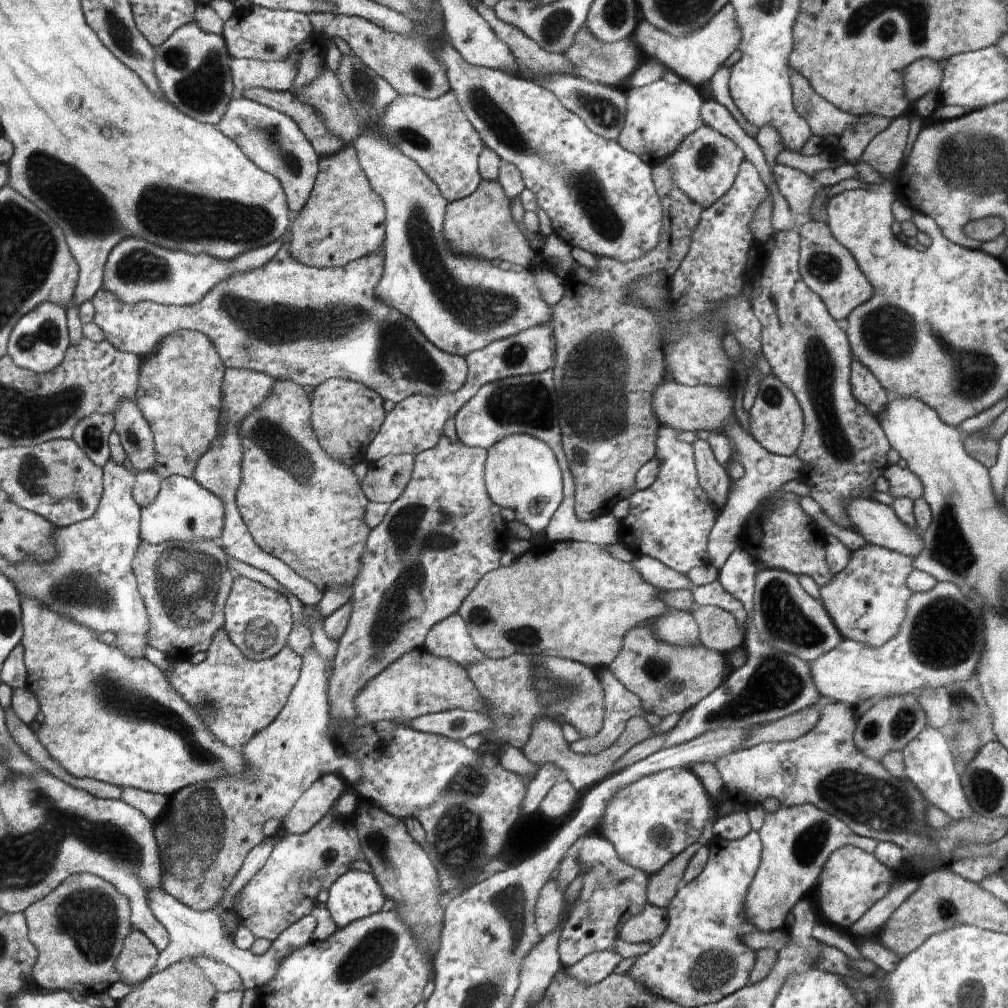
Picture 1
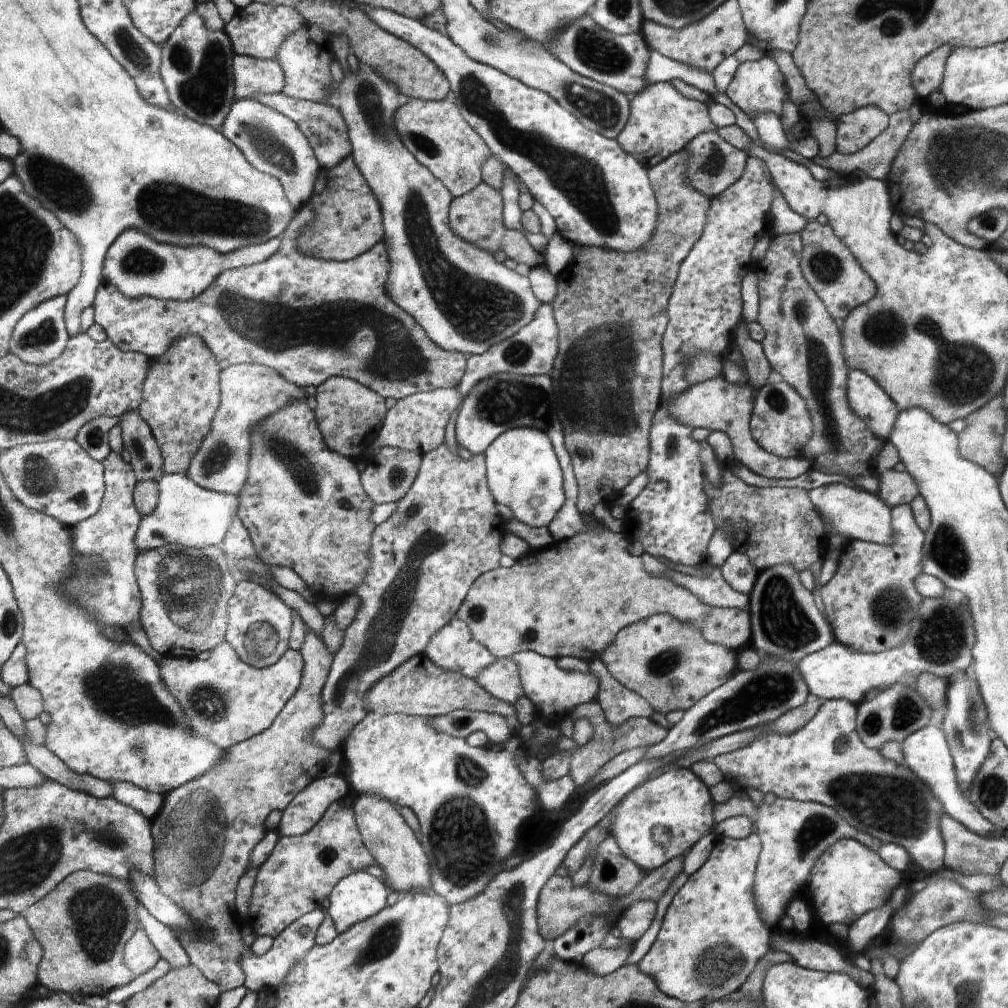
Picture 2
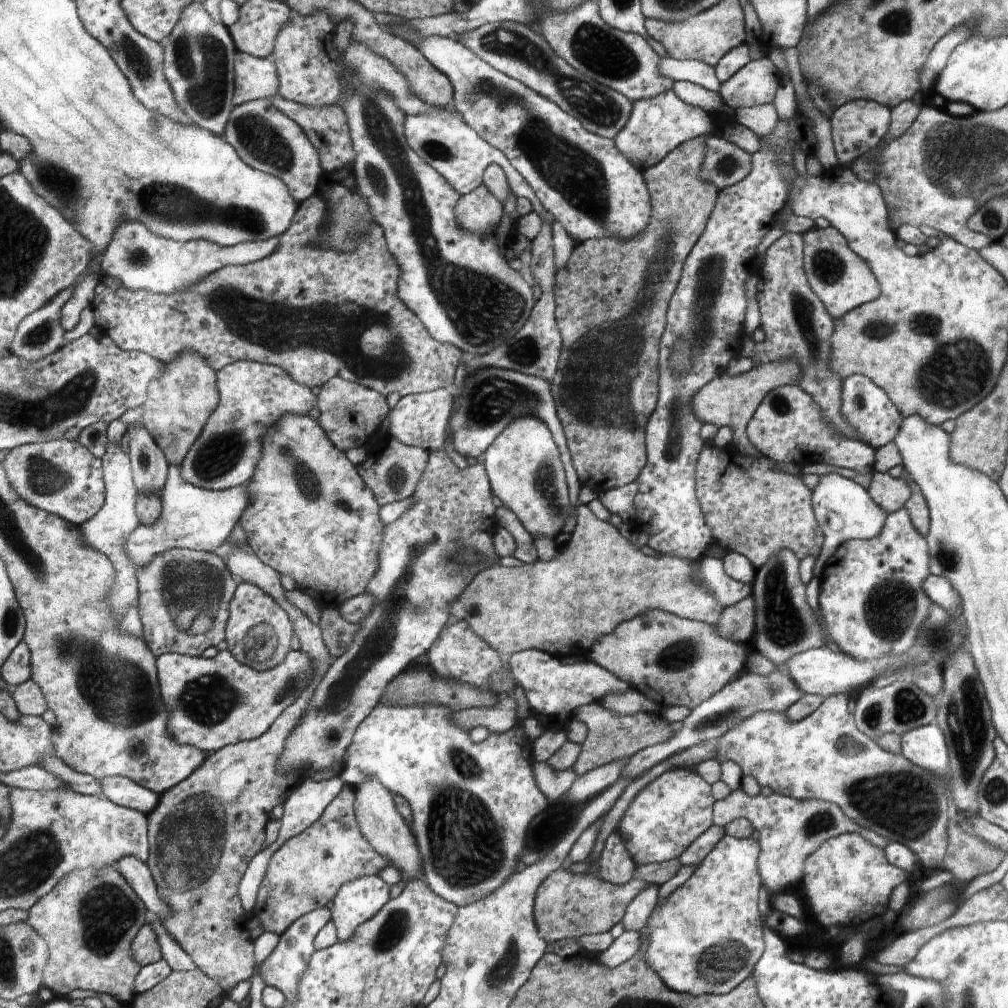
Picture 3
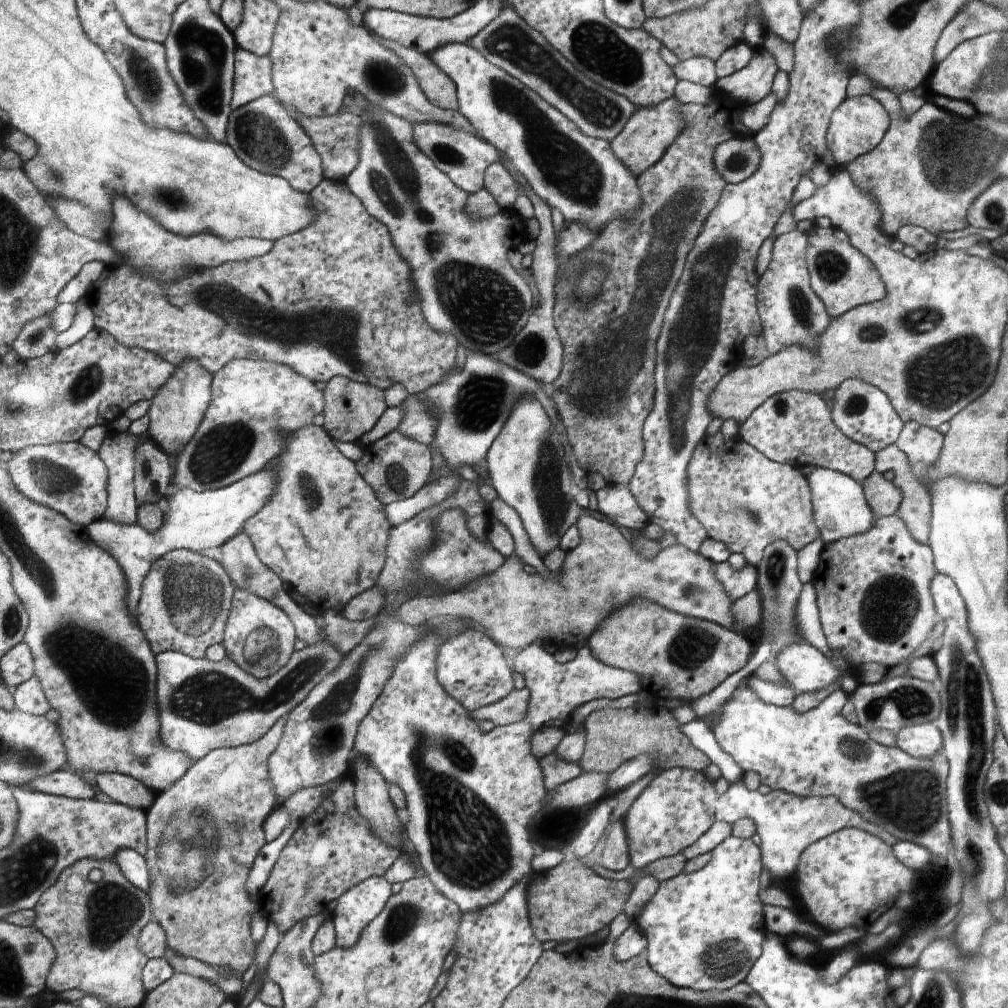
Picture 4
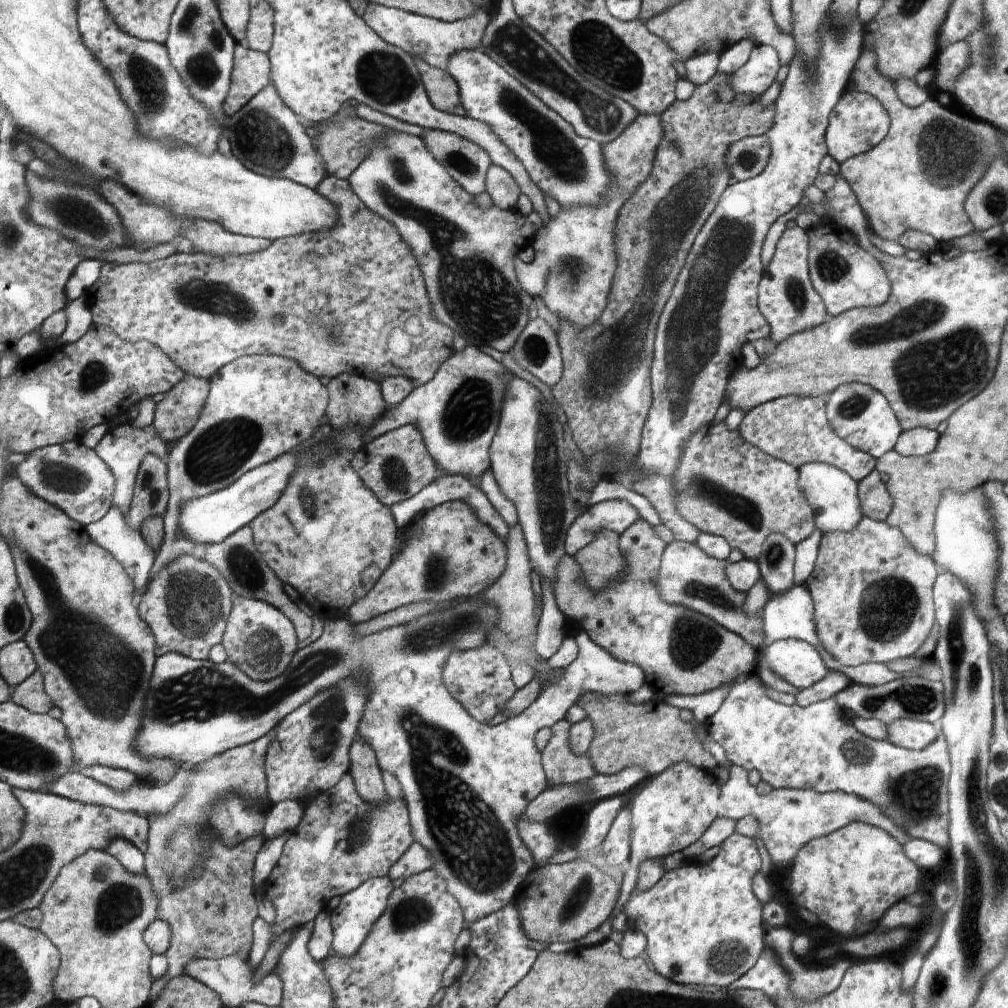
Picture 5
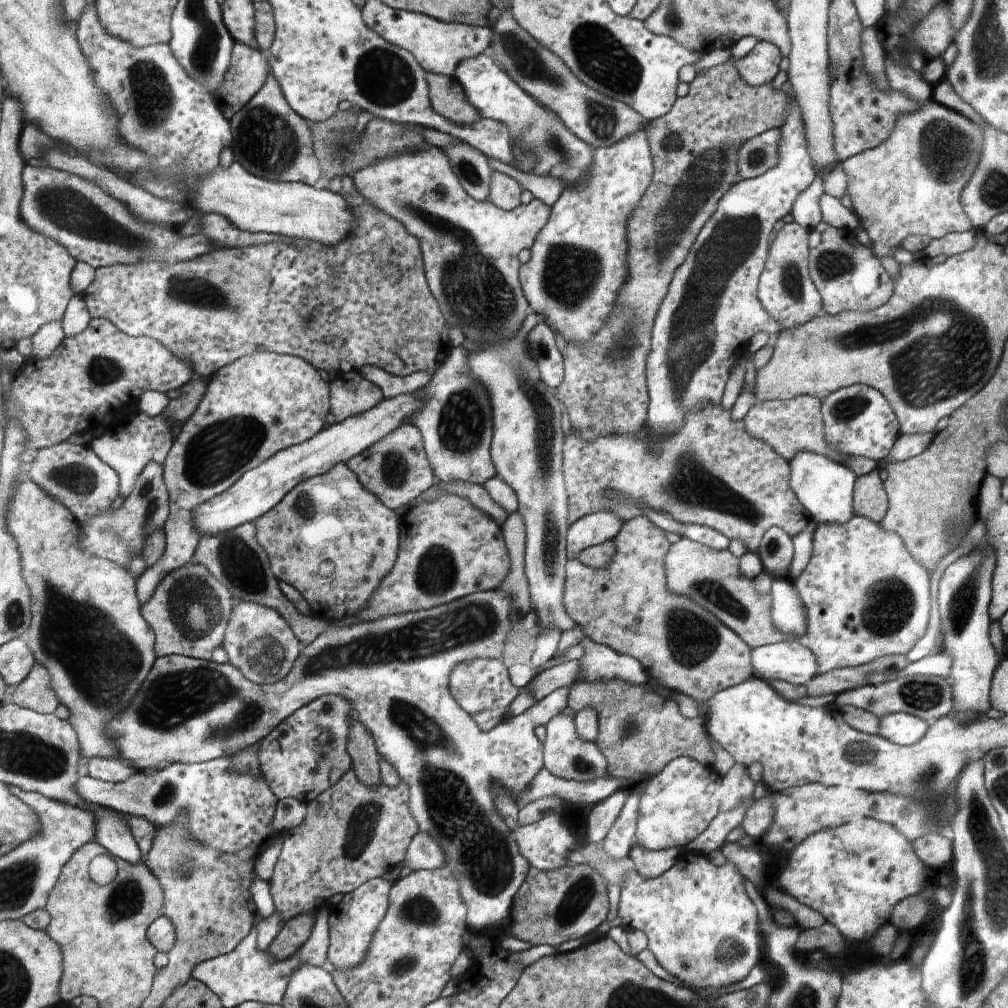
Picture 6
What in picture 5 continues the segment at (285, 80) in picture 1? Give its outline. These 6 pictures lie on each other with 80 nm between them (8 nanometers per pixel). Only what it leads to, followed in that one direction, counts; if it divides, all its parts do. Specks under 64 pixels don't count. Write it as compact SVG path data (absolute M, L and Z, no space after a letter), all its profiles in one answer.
M237 43L232 84L224 112L231 117L271 81L271 64L267 53Z

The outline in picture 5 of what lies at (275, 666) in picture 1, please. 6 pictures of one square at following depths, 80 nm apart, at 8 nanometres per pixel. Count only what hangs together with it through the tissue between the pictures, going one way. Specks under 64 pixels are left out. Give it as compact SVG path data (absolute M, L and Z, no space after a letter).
M482 595L456 600L449 608L438 609L436 613L366 636L359 635L348 618L328 619L322 635L298 649L292 664L280 677L267 681L251 679L227 660L214 663L210 659L196 660L178 653L160 655L149 682L146 706L150 706L144 710L146 726L142 725L134 748L146 759L170 759L197 766L214 755L257 741L315 694L357 675L369 691L357 736L370 743L376 751L387 796L402 799L408 804L413 838L432 853L435 860L433 869L446 879L449 891L461 903L466 922L471 925L509 905L516 888L534 866L533 856L522 842L516 823L522 814L526 814L531 802L548 788L535 734L541 728L551 727L564 719L568 709L577 704L578 697L585 692L630 695L645 683L640 666L614 658L580 630L575 637L578 657L565 668L548 668L547 661L538 657L535 650L530 652L525 663L538 669L532 668L542 690L526 710L493 726L479 723L450 694L444 683L444 668L451 652L477 649L490 642L500 621L499 606Z

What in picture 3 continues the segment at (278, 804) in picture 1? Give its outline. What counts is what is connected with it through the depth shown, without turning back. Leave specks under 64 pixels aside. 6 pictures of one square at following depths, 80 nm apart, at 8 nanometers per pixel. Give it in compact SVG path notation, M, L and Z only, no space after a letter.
M228 544L228 546L226 562L233 575L238 577L239 581L260 587L286 610L292 620L293 630L300 640L299 650L309 655L311 662L314 662L315 676L305 692L284 710L268 732L254 740L226 745L214 753L209 753L206 762L202 762L200 768L196 769L190 777L186 777L180 784L159 795L156 808L148 815L150 854L146 863L151 870L160 898L170 910L160 922L168 934L171 934L172 938L188 952L189 957L197 963L197 968L214 979L214 982L219 983L226 993L240 982L249 979L256 965L254 939L248 927L249 917L240 902L238 883L250 861L265 844L265 829L271 820L272 809L280 803L284 804L290 793L302 784L302 778L306 780L301 771L280 772L280 758L284 756L290 736L304 720L312 704L312 696L331 664L331 655L321 634L321 627L288 602L286 590L280 586L280 576L277 571L263 563L249 545Z

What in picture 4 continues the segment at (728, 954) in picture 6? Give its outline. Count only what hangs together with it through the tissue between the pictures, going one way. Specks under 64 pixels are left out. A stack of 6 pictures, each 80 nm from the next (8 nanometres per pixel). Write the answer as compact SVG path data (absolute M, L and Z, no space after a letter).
M730 835L712 850L712 858L700 870L677 874L660 882L657 892L637 914L634 922L647 938L643 955L649 965L674 986L697 991L728 990L744 982L761 955L766 928L759 897L761 849L752 839Z

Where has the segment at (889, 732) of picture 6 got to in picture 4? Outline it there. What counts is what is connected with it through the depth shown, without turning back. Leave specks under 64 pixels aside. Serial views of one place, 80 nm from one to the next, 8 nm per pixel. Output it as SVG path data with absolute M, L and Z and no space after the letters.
M928 721L913 725L904 725L895 733L895 746L909 755L928 758L943 748L940 730L935 722Z

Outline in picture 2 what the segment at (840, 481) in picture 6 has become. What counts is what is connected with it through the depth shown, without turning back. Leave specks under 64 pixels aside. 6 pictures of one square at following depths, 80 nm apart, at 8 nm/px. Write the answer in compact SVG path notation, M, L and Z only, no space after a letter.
M831 483L807 491L814 507L821 518L826 518L828 524L832 524L833 533L828 542L828 552L837 549L842 550L843 544L848 540L870 541L878 544L886 544L891 541L892 511L888 505L874 493L869 493L864 489L858 490L843 483Z

